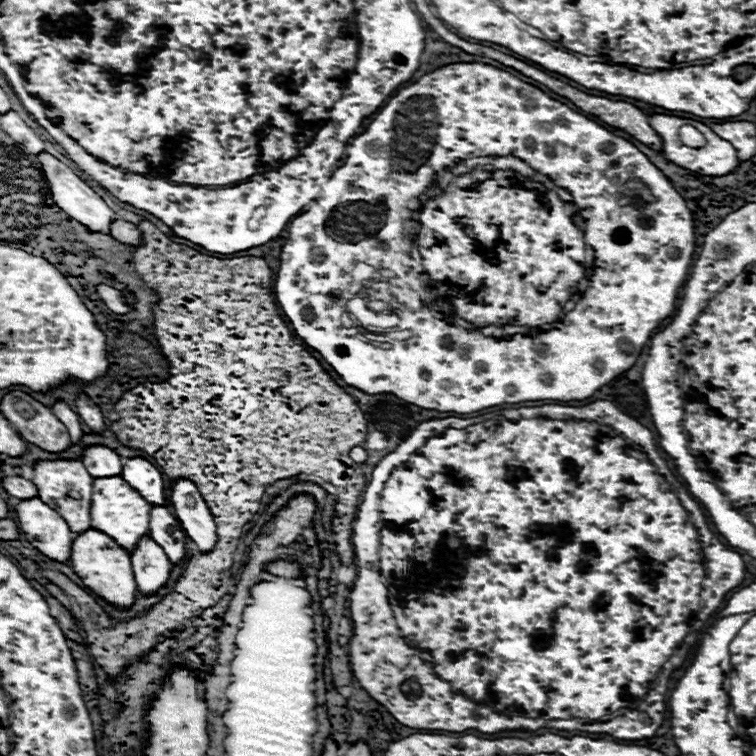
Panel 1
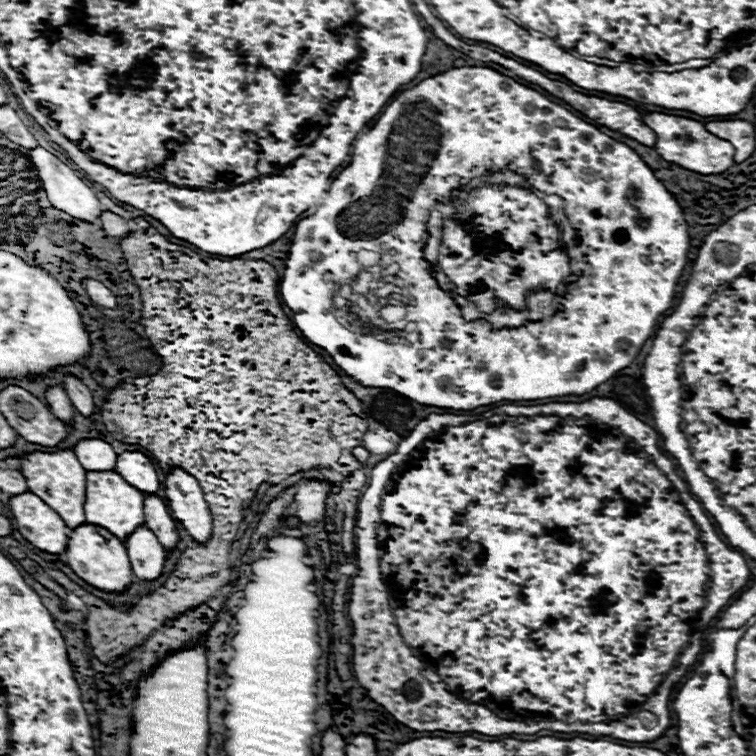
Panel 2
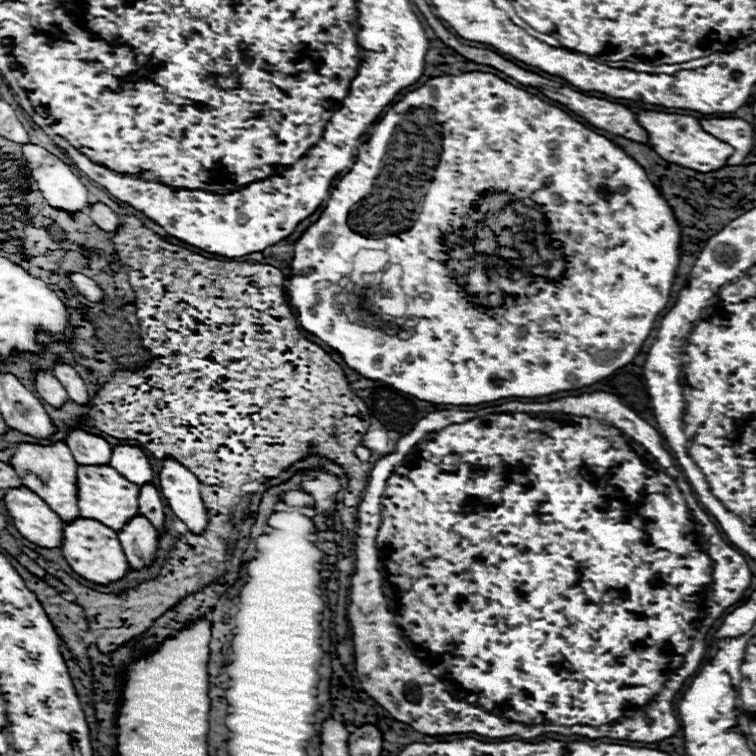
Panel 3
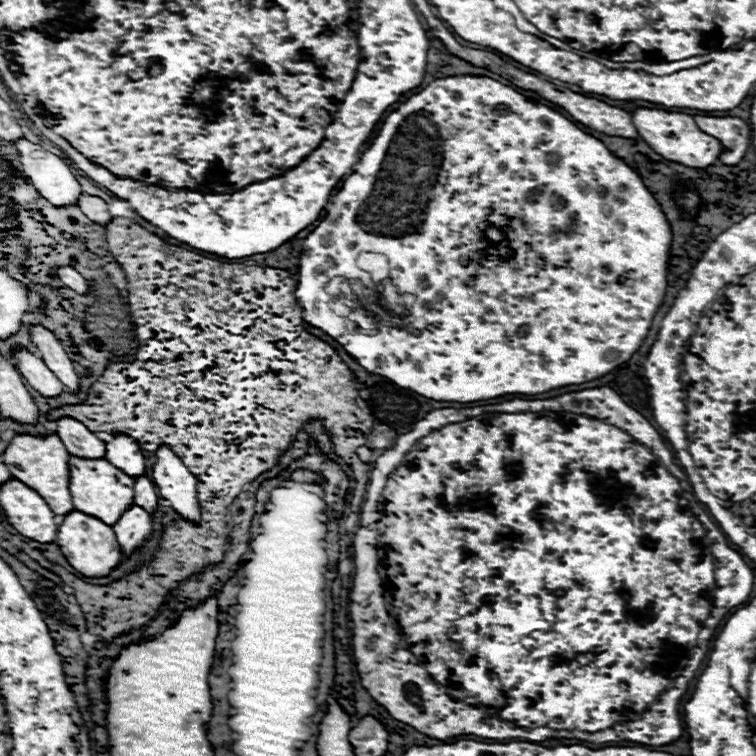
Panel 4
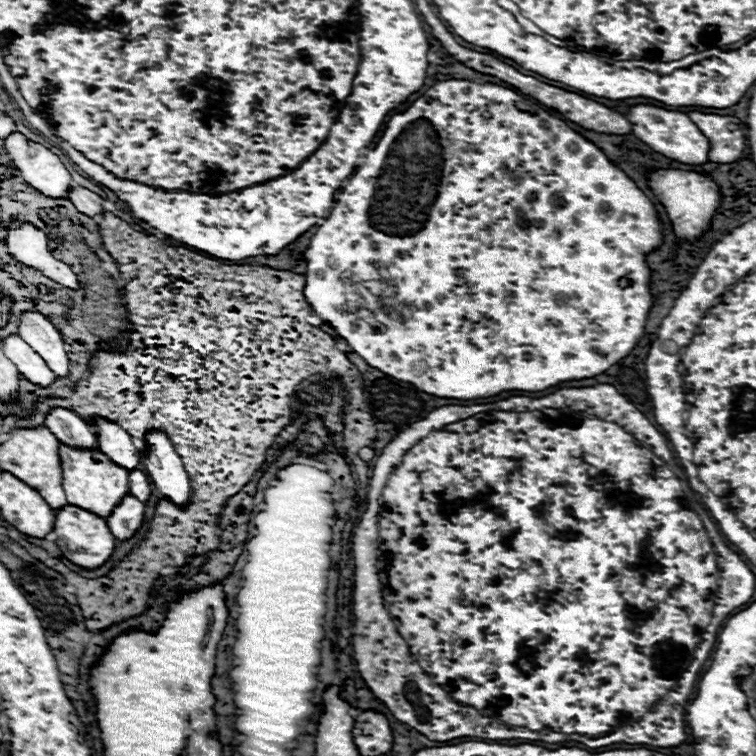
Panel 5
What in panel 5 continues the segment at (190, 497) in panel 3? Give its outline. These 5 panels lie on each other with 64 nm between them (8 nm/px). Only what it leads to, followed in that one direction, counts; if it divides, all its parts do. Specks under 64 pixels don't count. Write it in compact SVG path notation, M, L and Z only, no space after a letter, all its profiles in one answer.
M146 432L146 448L142 450L142 466L158 492L178 506L186 506L190 498L190 480L180 456L164 432Z

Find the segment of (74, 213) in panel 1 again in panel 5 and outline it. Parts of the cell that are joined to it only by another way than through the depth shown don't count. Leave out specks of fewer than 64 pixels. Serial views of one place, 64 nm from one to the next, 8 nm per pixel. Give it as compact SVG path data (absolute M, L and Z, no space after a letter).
M12 132L8 138L4 138L4 146L10 162L32 188L50 198L66 198L72 178L54 152L42 144L26 140L26 136L20 132Z

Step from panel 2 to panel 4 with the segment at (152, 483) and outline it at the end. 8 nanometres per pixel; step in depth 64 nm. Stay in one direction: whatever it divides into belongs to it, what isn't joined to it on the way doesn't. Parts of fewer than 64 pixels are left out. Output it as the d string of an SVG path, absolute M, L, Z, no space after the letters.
M112 434L112 438L106 440L106 458L108 462L114 462L114 466L126 470L126 474L132 478L146 474L146 460L142 456L142 450L126 434Z

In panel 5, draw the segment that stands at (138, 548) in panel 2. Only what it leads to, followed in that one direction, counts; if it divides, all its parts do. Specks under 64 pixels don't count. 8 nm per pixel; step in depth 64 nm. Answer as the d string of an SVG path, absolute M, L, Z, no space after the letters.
M126 494L122 502L112 510L112 514L106 518L108 528L118 540L130 538L144 520L144 504L134 498L132 494Z

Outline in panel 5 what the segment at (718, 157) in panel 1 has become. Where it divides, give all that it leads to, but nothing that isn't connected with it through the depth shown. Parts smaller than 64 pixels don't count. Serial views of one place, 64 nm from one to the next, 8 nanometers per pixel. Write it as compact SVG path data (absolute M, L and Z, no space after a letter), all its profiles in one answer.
M636 104L628 110L626 118L632 124L632 134L648 144L652 150L658 150L660 154L666 154L666 158L678 160L682 164L704 164L708 162L708 138L690 122L688 114L664 110L650 104Z

